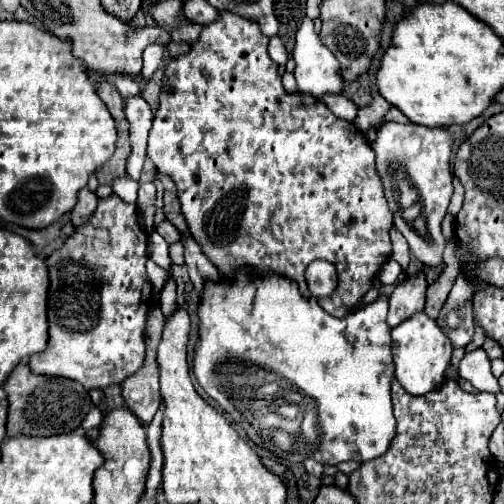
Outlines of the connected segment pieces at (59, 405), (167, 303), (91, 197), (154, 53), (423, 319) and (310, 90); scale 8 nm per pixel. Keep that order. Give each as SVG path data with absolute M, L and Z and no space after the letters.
M18 364L12 370L4 384L4 390L8 396L8 436L56 436L64 432L74 432L80 428L84 416L92 408L88 390L82 384L68 378L32 374L26 364Z
M168 274L168 280L160 292L160 308L166 318L176 310L176 282L174 282L172 274Z
M82 188L78 192L78 202L76 206L72 208L72 224L78 228L80 224L84 224L84 220L88 220L88 216L92 216L92 212L96 210L96 204L98 204L98 198L94 192L90 192L88 188Z
M151 44L144 50L142 67L144 82L148 82L156 70L164 67L163 52L166 47L167 44Z
M416 312L400 326L392 328L392 360L396 366L396 378L410 394L428 394L444 382L444 370L450 364L452 344L448 336L440 330L436 320L430 320L424 312Z
M307 16L298 28L292 58L296 62L294 76L300 92L314 98L342 92L344 80L340 74L340 64L336 56L322 44L320 36L314 32L314 22Z

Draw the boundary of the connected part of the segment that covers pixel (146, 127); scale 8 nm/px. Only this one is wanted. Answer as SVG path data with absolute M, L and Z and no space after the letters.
M132 96L124 100L124 114L130 124L130 144L132 152L126 162L126 174L132 180L140 178L144 160L146 160L146 142L148 142L148 132L152 128L152 110L148 102L142 96Z

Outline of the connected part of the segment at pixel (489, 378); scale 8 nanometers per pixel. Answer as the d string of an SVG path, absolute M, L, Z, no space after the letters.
M482 348L466 354L460 360L458 376L468 380L472 386L476 386L480 392L492 392L496 394L500 390L498 380L490 372L490 360Z

